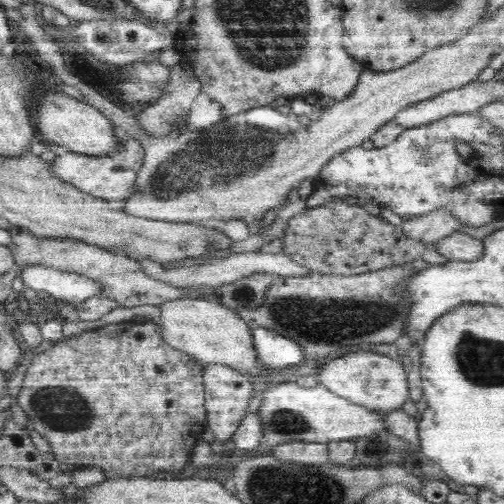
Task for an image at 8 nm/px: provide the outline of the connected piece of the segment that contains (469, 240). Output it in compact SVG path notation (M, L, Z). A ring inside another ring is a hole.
M465 230L453 232L446 239L438 240L433 245L448 261L472 262L478 260L485 252L482 236L469 234Z

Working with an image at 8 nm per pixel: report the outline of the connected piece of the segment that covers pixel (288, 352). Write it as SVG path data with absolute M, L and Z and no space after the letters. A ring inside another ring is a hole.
M269 328L253 329L254 348L259 353L259 360L262 365L268 368L274 368L282 372L282 366L298 366L302 362L304 352L300 345L290 337L280 335Z

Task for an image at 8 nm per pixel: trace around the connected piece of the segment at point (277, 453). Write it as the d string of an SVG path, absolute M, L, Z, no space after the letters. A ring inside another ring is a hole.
M290 441L270 446L272 456L288 463L321 464L328 462L327 443Z

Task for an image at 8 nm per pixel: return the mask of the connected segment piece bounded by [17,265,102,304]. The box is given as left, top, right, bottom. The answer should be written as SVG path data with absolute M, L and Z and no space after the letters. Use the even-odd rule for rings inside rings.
M39 265L17 271L23 284L35 291L46 292L46 296L56 298L58 302L78 304L92 296L102 295L100 283L84 275Z

